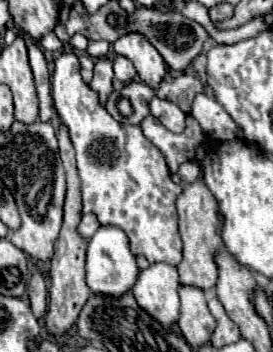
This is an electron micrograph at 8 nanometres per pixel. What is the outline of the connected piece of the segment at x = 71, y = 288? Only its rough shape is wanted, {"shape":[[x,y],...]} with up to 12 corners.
{"shape":[[58,130],[66,170],[64,224],[50,268],[46,328],[66,332],[90,298],[86,240],[78,238],[74,146]]}

